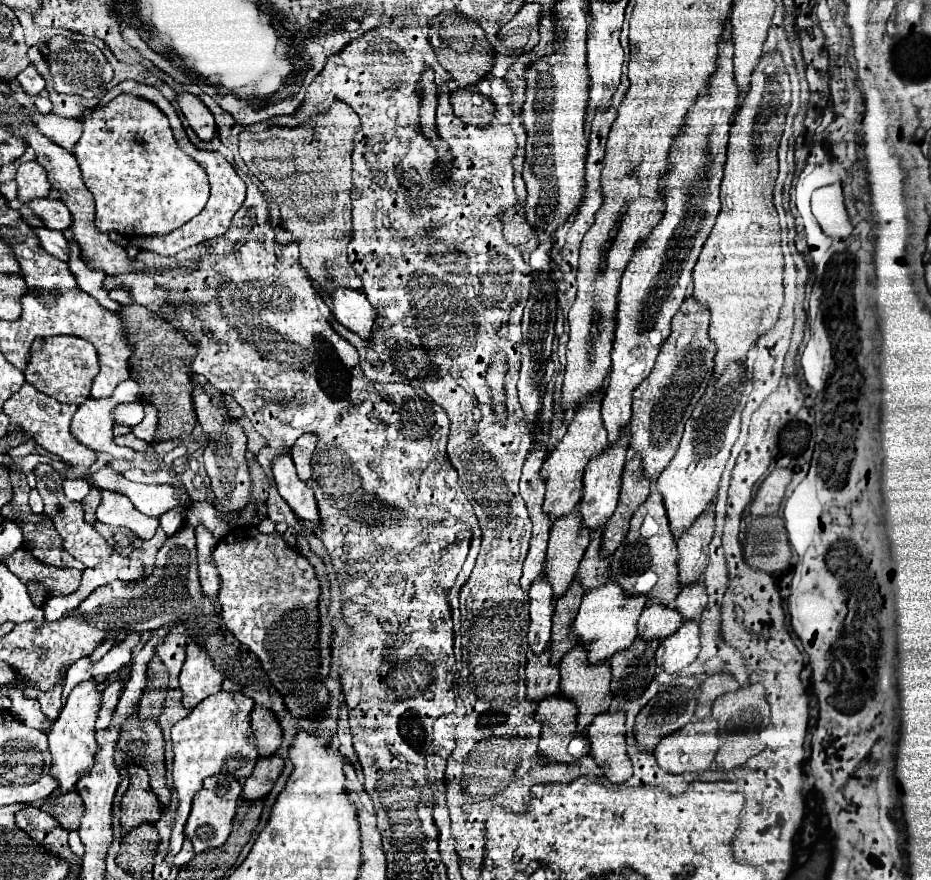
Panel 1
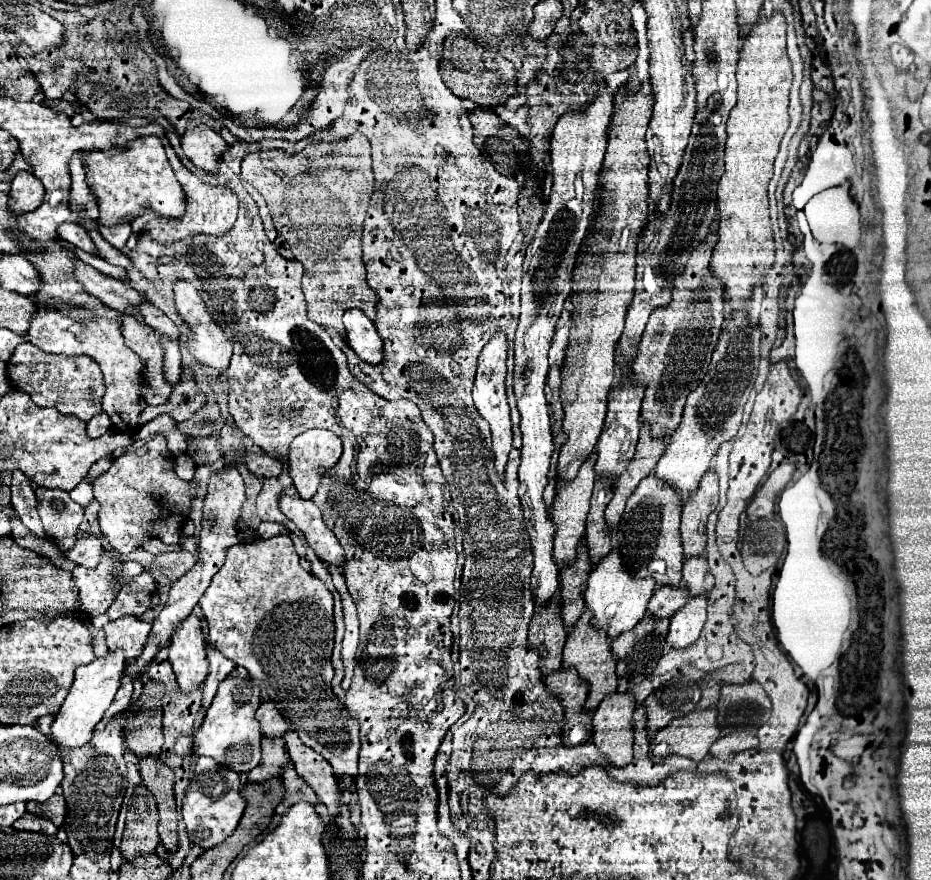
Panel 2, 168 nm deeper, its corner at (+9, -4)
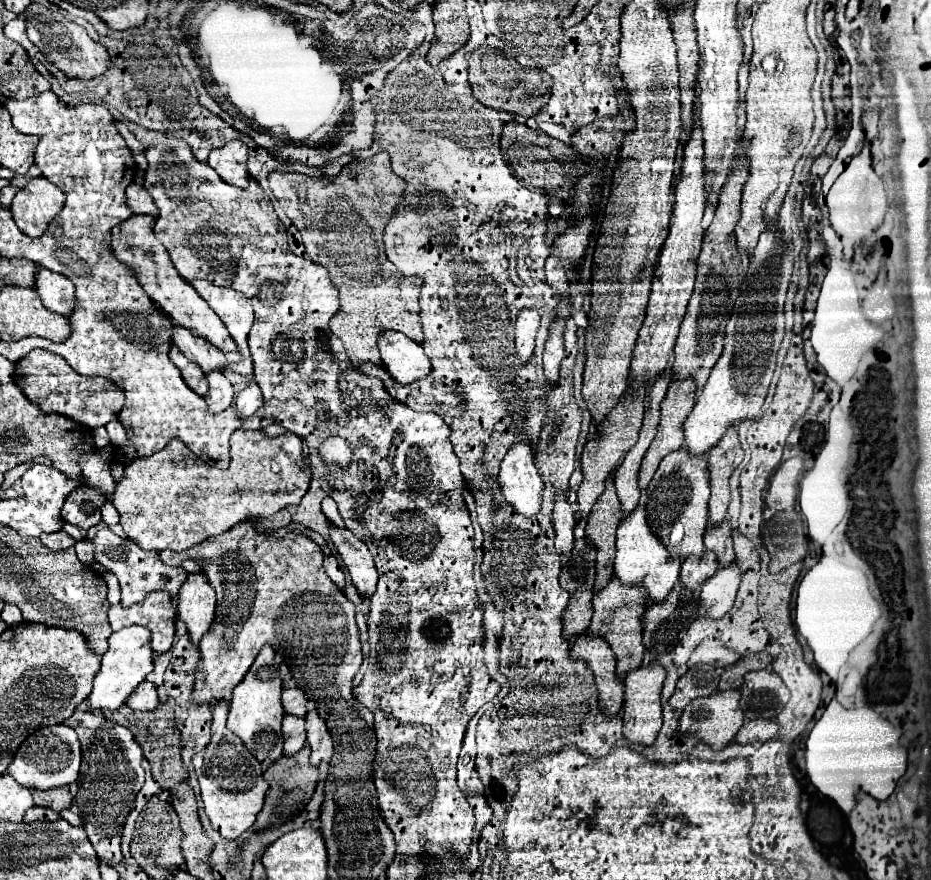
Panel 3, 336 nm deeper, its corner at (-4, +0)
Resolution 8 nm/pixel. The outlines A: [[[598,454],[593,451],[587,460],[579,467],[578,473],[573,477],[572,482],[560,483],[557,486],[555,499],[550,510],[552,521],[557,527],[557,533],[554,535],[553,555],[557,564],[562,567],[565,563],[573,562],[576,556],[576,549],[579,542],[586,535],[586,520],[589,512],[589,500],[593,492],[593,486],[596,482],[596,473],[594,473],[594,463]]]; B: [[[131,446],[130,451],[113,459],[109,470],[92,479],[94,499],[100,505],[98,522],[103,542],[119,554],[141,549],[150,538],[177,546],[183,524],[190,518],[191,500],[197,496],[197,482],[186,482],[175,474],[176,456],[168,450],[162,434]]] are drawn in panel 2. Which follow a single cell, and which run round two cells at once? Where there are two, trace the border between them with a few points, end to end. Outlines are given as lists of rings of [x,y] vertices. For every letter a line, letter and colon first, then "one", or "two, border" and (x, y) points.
A: one
B: one

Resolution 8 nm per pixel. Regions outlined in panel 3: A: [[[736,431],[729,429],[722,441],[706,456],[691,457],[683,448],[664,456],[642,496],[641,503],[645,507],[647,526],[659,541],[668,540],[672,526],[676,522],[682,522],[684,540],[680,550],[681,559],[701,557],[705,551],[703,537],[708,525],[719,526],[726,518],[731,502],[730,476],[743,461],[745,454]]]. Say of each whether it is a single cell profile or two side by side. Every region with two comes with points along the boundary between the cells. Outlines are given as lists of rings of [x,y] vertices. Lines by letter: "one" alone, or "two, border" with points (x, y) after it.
A: two, border (706, 456), (706, 480), (710, 493), (706, 503), (706, 516), (709, 524)

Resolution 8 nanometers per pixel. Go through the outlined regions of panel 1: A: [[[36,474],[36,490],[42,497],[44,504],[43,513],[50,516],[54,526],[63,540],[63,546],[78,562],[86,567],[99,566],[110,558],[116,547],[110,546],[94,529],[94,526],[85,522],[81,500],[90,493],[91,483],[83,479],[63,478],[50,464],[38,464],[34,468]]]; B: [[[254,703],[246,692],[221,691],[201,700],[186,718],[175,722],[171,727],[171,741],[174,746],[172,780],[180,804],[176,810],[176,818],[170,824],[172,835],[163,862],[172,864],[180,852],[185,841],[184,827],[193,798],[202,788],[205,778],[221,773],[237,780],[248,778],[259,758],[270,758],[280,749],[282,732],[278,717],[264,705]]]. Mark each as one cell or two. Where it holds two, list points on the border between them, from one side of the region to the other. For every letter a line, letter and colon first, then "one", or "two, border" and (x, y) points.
A: two, border (64, 478), (61, 483), (63, 493), (71, 500), (80, 502)
B: two, border (255, 705), (249, 713), (249, 736), (259, 757)

